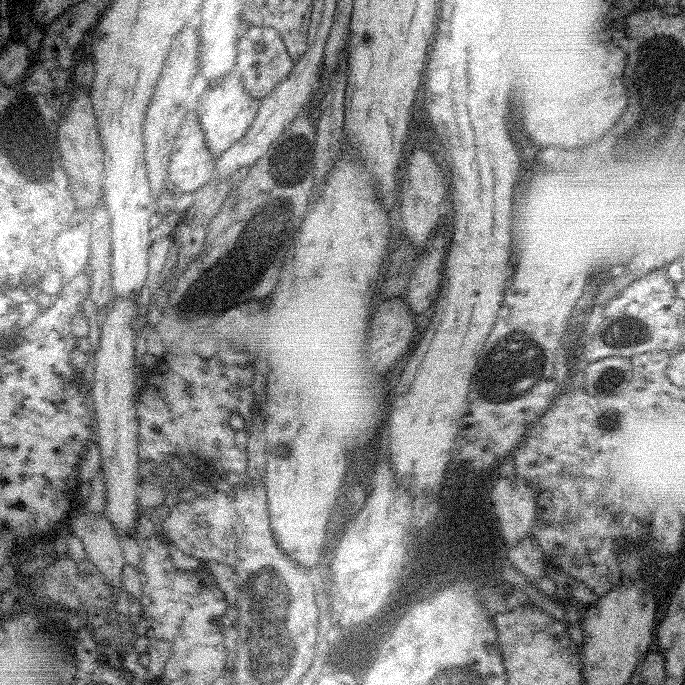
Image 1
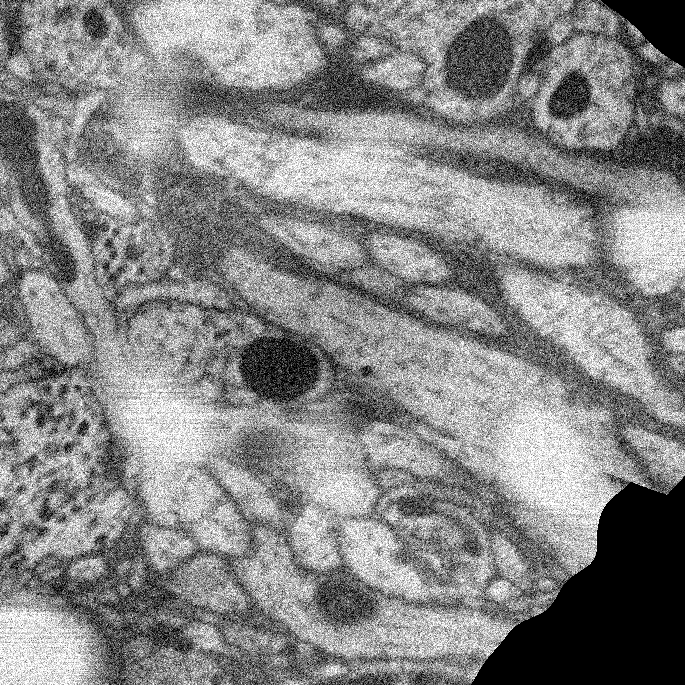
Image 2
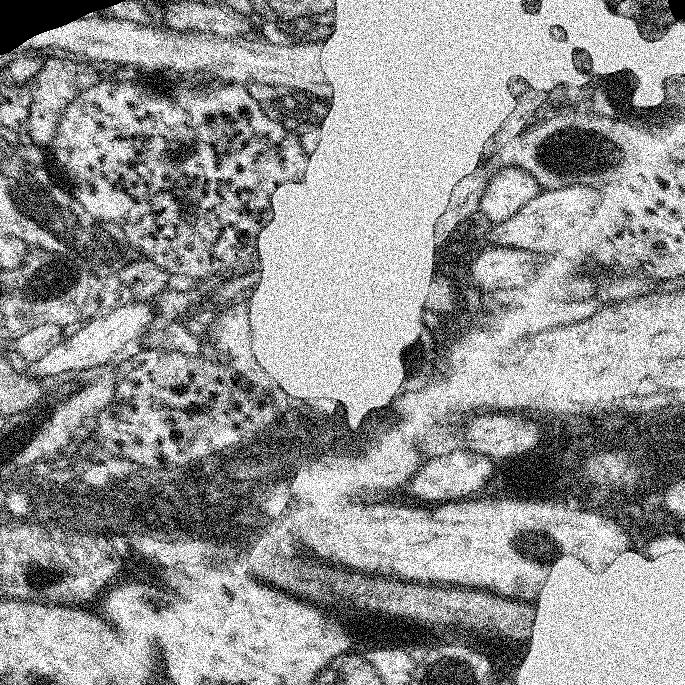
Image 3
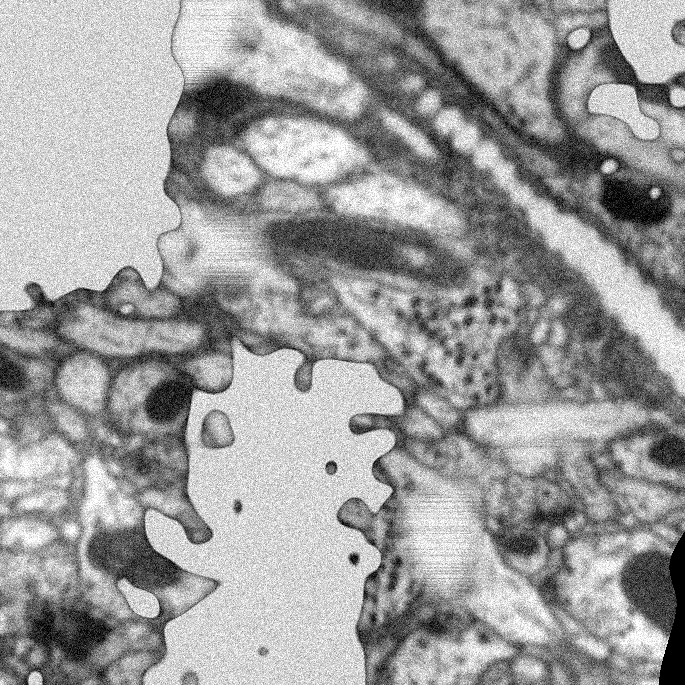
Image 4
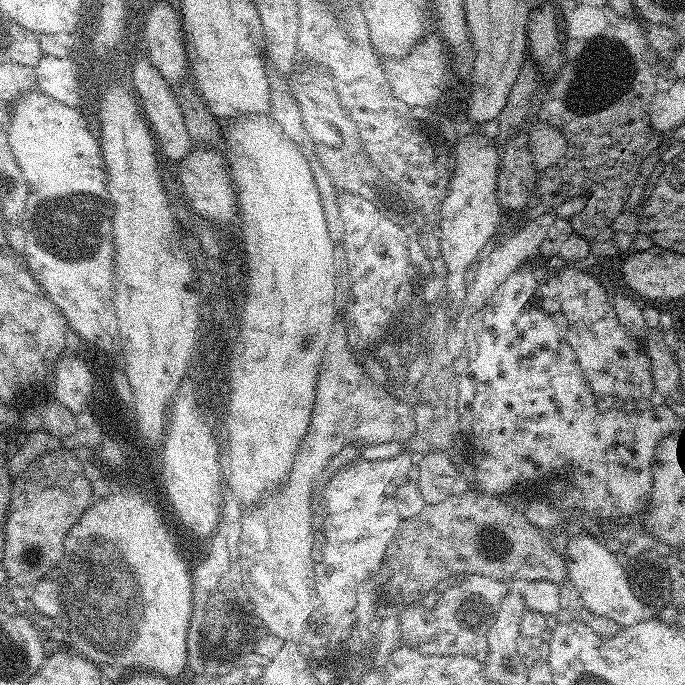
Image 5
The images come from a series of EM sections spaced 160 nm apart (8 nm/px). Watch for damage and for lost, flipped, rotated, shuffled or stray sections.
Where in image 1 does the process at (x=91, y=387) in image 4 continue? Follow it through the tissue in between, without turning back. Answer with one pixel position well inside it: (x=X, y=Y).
(x=190, y=168)

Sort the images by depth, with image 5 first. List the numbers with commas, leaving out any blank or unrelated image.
5, 1, 2, 3, 4

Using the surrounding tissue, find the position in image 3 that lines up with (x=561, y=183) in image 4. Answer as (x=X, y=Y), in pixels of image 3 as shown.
(x=126, y=567)

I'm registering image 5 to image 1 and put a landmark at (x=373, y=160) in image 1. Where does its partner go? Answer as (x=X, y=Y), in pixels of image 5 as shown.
(x=213, y=46)

